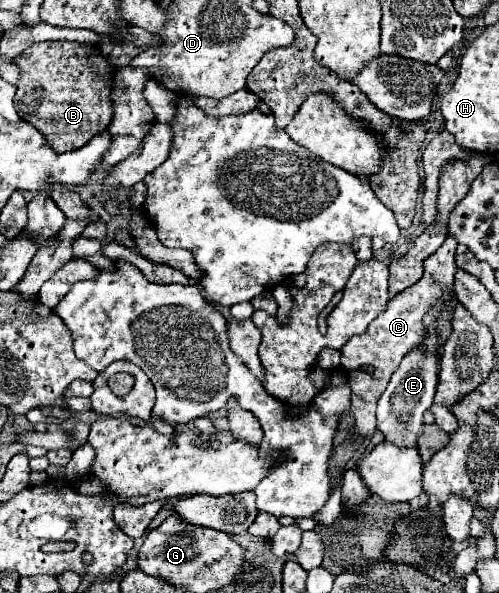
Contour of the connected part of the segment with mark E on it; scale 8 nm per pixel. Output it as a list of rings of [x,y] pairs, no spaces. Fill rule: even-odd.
[[[426,312],[426,342],[418,346],[418,350],[410,350],[406,358],[400,362],[398,370],[392,374],[388,388],[378,400],[378,430],[384,434],[386,440],[408,448],[416,446],[418,434],[422,430],[422,414],[432,406],[436,384],[438,384],[438,318],[434,312]]]

